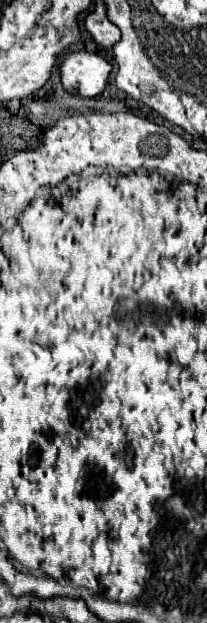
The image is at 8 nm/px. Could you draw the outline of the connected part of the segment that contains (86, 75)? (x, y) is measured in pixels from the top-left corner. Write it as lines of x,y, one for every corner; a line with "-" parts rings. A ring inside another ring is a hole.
79,50
67,56
61,64
61,82
67,92
93,98
107,88
113,66
91,52

